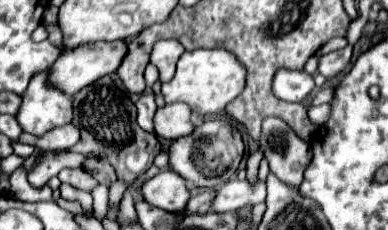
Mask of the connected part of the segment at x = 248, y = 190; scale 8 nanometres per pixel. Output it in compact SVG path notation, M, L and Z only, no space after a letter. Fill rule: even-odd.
M230 180L226 186L218 190L212 208L216 212L236 212L244 206L256 206L266 200L266 184L256 180L254 184L248 180Z

